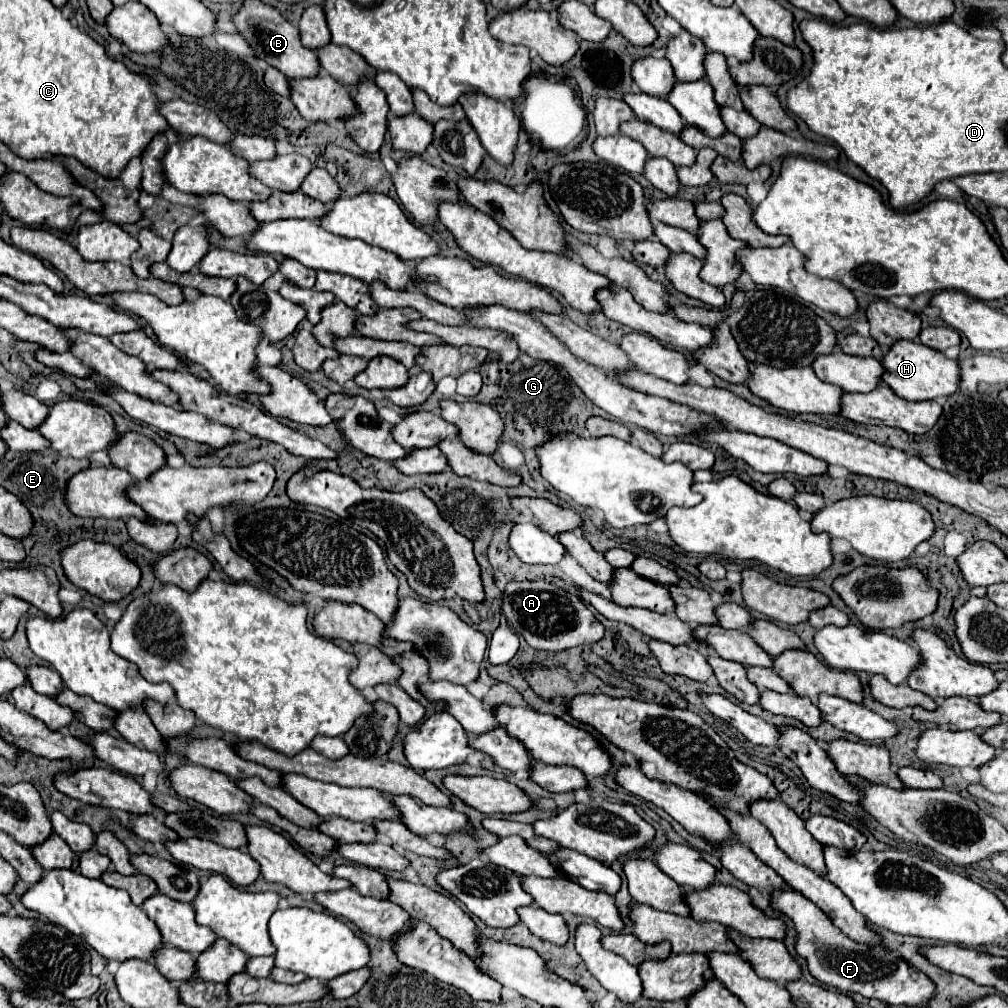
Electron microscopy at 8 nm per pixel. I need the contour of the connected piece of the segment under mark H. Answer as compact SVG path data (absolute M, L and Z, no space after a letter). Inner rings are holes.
M898 341L884 355L882 365L886 369L884 383L890 385L900 397L908 401L932 401L938 397L950 397L960 389L960 365L956 359L948 359L944 353L934 351L918 341Z

